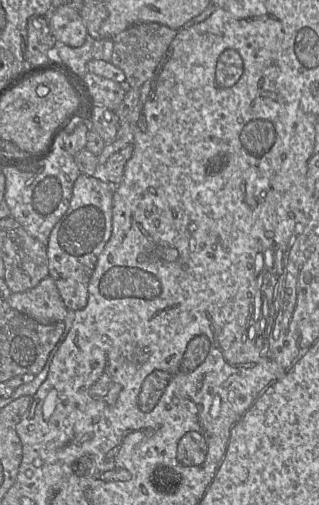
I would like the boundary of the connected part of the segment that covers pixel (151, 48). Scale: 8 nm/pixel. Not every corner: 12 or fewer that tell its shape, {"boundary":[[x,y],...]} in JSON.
{"boundary":[[132,25],[112,38],[110,62],[131,88],[151,81],[178,30]]}

